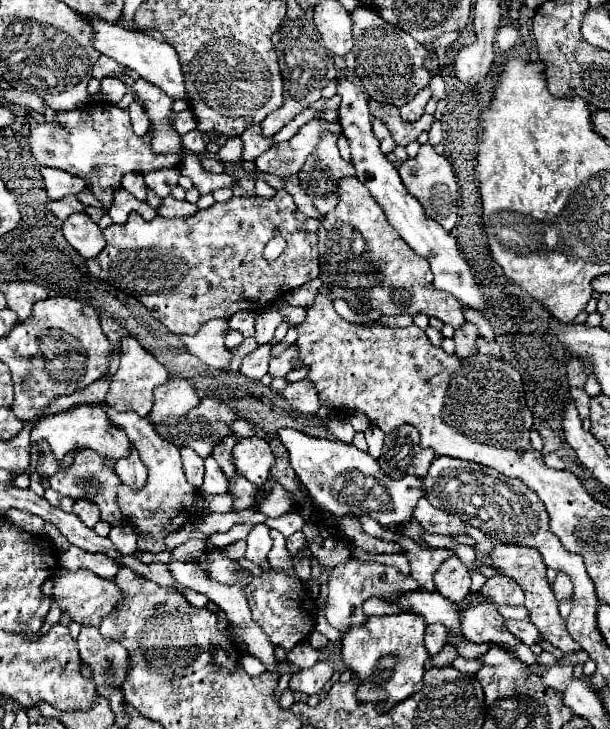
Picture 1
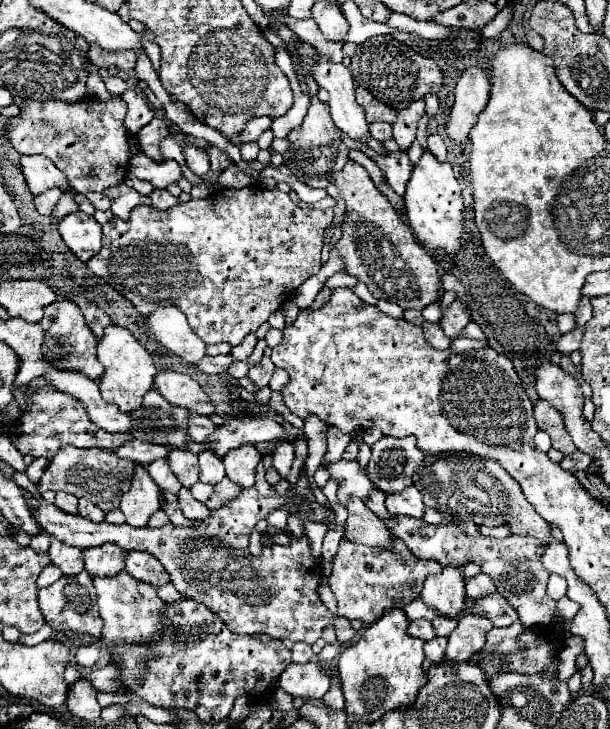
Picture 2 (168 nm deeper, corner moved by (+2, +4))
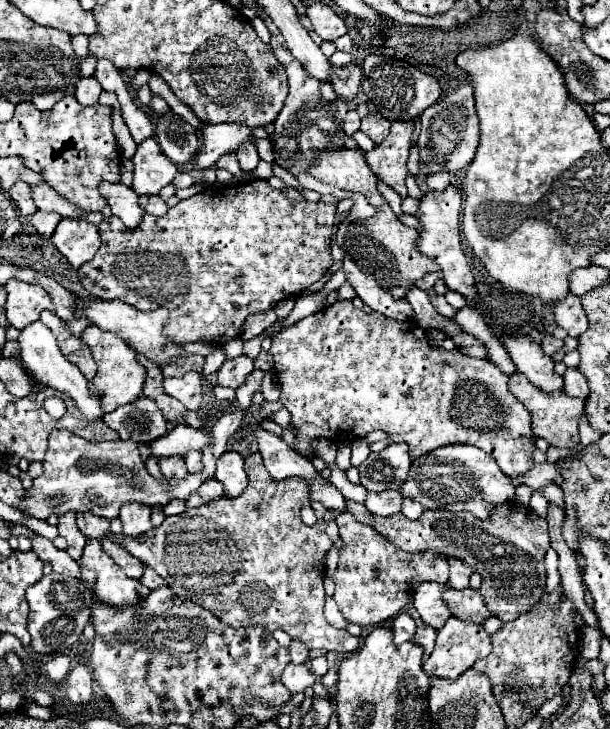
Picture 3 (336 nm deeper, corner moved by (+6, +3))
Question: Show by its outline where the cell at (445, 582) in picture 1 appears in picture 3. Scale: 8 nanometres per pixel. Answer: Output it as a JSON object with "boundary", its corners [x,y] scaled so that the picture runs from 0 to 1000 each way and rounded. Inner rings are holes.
{"boundary":[[[692,798],[679,815],[679,834],[685,837],[692,850],[715,864],[721,864],[731,856],[731,850],[741,845],[738,834],[725,823],[725,815],[728,815],[725,809],[731,809],[731,807],[734,807],[734,801]]]}

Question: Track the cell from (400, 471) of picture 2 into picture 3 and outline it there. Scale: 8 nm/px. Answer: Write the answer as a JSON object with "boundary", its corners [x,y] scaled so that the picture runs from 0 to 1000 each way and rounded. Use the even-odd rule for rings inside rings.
{"boundary":[[[662,606],[636,609],[630,617],[607,623],[590,639],[590,664],[607,675],[656,672],[672,647],[672,623]]]}

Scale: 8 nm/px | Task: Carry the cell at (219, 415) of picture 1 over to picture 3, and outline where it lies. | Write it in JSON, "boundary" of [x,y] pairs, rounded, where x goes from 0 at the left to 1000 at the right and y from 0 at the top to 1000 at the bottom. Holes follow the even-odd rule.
{"boundary":[[[243,543],[170,568],[167,576],[197,595],[197,604],[220,604],[226,609],[249,606],[275,593],[272,573],[266,571],[256,551]]]}

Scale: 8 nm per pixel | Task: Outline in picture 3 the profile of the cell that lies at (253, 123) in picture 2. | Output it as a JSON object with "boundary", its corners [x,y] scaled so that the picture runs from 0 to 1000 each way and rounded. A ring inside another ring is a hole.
{"boundary":[[[367,167],[367,170],[334,170],[328,178],[331,187],[331,200],[318,217],[318,230],[338,233],[344,228],[351,228],[351,222],[374,211],[374,209],[387,209],[397,198],[410,195],[416,176],[403,173],[403,170],[390,170],[390,167]]]}

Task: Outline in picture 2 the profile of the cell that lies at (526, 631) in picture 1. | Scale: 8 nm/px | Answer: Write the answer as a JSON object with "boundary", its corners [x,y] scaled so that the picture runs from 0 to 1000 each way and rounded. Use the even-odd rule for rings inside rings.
{"boundary":[[[807,813],[780,822],[774,830],[774,844],[803,849],[810,860],[830,860],[849,852],[849,841],[833,830],[830,822],[820,819],[820,813]]]}

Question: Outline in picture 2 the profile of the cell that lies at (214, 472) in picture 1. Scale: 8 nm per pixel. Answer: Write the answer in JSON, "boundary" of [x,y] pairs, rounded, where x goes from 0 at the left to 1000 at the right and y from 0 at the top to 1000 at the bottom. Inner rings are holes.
{"boundary":[[[334,619],[325,624],[325,641],[328,641],[328,660],[331,663],[344,663],[344,665],[354,665],[357,660],[367,657],[367,638],[364,638],[364,630],[357,630],[354,624]]]}

